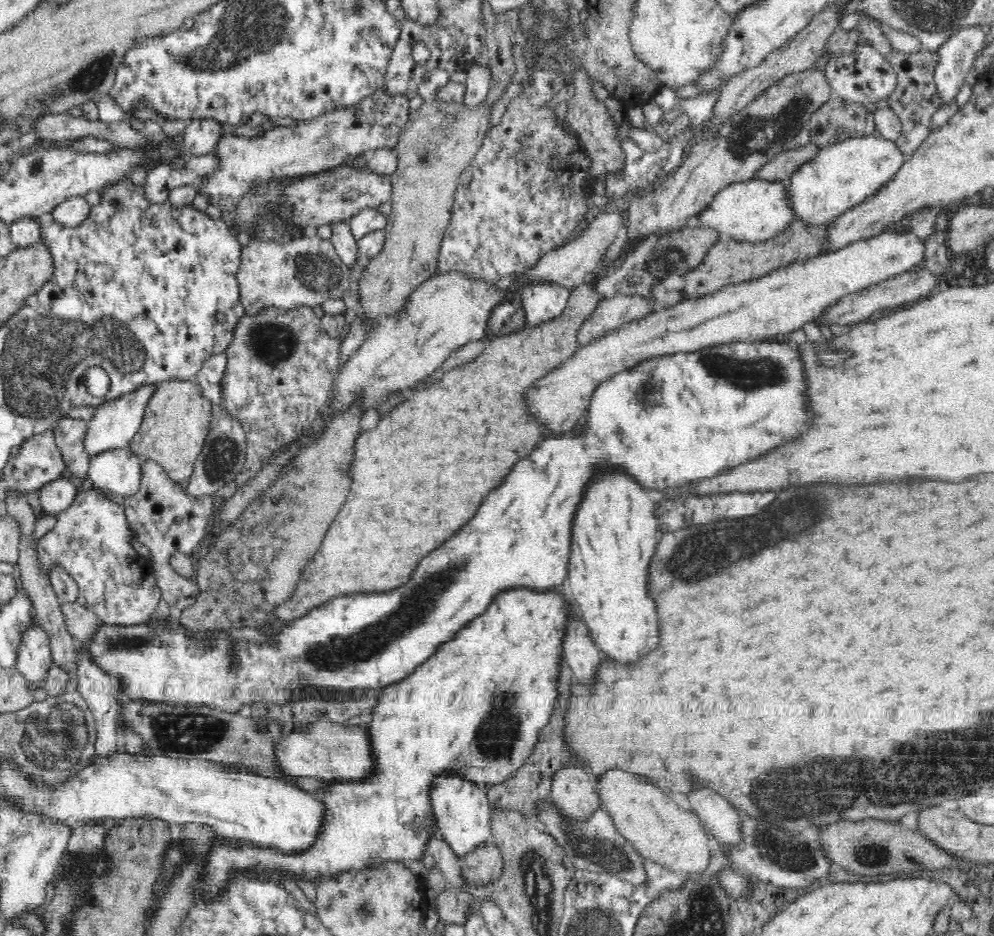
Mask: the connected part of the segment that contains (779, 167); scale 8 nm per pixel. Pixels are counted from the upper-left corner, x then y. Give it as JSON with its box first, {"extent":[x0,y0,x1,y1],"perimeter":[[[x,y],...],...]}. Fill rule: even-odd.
{"extent":[755,140,819,185],"perimeter":[[[810,140],[807,145],[800,148],[783,150],[774,156],[773,159],[764,164],[761,170],[757,172],[755,178],[784,181],[786,185],[790,184],[790,178],[802,164],[812,160],[819,151],[819,146]]]}

